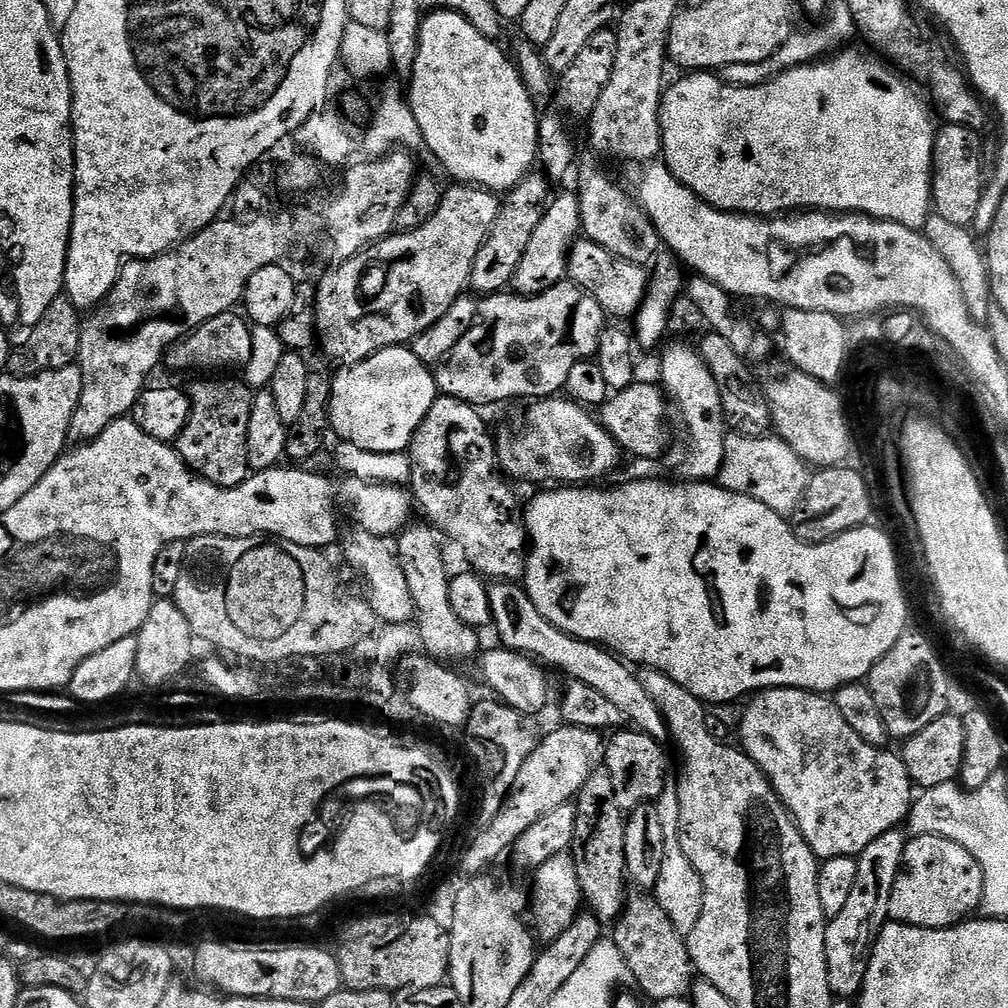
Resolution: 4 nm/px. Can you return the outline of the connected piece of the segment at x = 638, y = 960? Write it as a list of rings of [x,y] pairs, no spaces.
[[[629,895],[614,923],[614,943],[622,954],[623,967],[632,971],[631,979],[640,986],[652,1002],[684,998],[692,991],[694,969],[688,957],[688,942],[685,933],[680,932],[666,918],[666,910],[656,901],[655,895]]]

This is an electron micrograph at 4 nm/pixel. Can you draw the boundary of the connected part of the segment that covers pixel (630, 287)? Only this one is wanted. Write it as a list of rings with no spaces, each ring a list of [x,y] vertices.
[[[578,238],[568,251],[567,279],[578,285],[583,292],[590,293],[609,317],[628,316],[632,318],[639,310],[644,295],[648,293],[650,272],[643,264],[635,264],[626,258],[618,258],[610,254],[610,250],[598,246],[592,240]]]

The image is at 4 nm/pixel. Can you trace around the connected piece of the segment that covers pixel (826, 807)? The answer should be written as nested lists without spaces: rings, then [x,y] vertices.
[[[766,688],[755,693],[744,706],[744,717],[740,720],[741,742],[739,741],[739,743],[749,758],[763,770],[764,777],[772,783],[776,796],[784,803],[788,813],[800,827],[804,841],[810,845],[812,853],[821,861],[829,860],[832,856],[859,857],[860,852],[866,850],[866,846],[870,846],[870,842],[874,842],[874,838],[882,838],[882,834],[886,834],[892,828],[900,828],[907,821],[914,799],[914,785],[904,765],[903,755],[896,753],[895,756],[894,753],[887,752],[889,750],[887,747],[866,742],[866,738],[862,738],[862,734],[858,734],[858,730],[854,730],[854,726],[850,726],[850,722],[842,716],[842,710],[838,710],[835,699],[819,692],[807,692],[804,688]]]

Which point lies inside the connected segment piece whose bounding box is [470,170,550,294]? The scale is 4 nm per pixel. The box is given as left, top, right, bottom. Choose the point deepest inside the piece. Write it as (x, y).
(522, 208)

